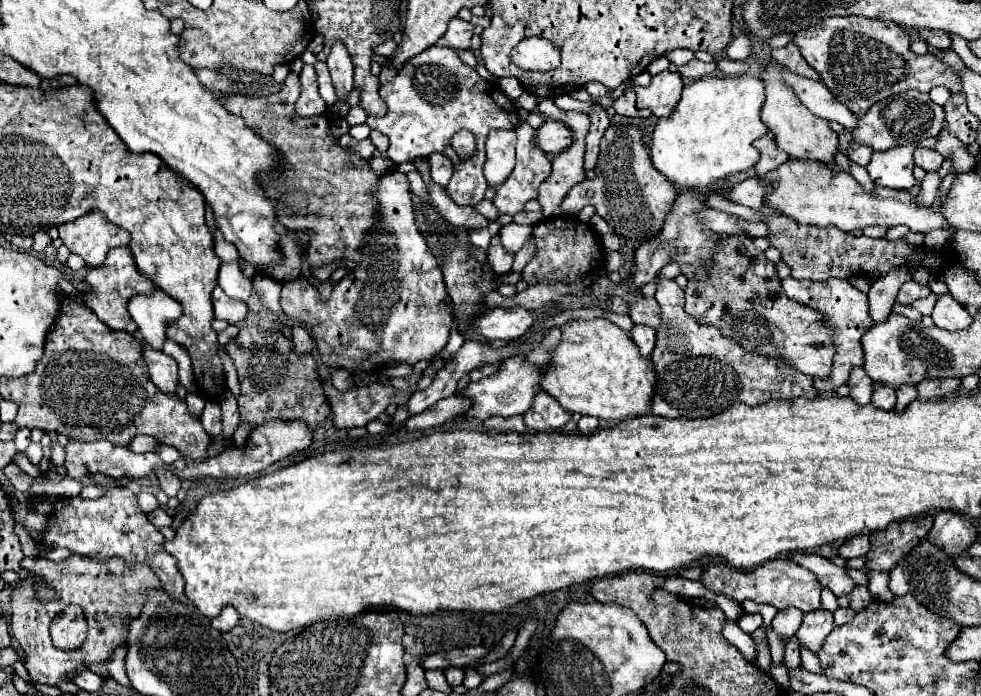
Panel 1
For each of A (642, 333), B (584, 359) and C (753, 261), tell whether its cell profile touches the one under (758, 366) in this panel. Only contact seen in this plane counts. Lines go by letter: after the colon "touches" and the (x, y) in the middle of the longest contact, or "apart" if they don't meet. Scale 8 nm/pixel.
A: touches (654, 345)
B: touches (653, 382)
C: touches (737, 342)

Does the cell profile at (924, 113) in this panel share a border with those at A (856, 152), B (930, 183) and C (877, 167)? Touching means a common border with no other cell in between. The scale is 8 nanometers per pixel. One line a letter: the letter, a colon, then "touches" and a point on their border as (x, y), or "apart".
A: touches (863, 144)
B: apart
C: touches (906, 144)

